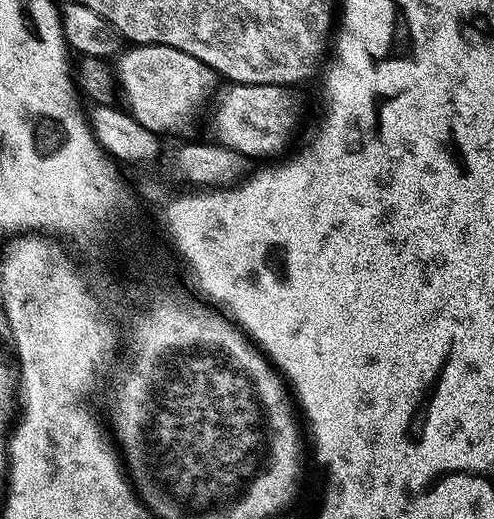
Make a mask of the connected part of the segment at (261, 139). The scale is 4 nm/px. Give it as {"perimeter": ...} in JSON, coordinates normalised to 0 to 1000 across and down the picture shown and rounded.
{"perimeter":[[[453,160],[433,171],[435,195],[427,200],[427,254],[437,272],[472,291],[506,304],[518,301],[557,301],[583,291],[581,276],[597,254],[597,237],[605,231],[605,208],[597,202],[597,185],[587,168],[569,162],[470,162]]]}

